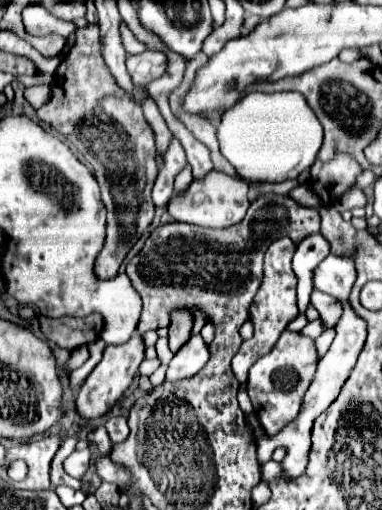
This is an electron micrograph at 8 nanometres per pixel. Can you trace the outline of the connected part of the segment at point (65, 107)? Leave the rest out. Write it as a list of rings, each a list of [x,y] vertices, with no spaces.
[[[87,23],[83,29],[77,29],[77,41],[67,53],[67,57],[61,61],[61,65],[55,71],[53,81],[53,93],[51,99],[37,111],[37,117],[51,125],[55,131],[59,131],[65,137],[65,143],[69,149],[93,169],[103,203],[107,207],[107,239],[103,249],[99,251],[95,259],[95,275],[97,279],[113,279],[119,273],[119,267],[129,253],[129,249],[137,243],[137,239],[143,235],[143,231],[151,225],[155,215],[155,205],[151,201],[151,189],[157,177],[157,163],[155,163],[155,133],[151,131],[149,123],[143,117],[143,111],[137,103],[133,103],[125,91],[113,81],[103,57],[101,57],[101,37],[98,23]]]

